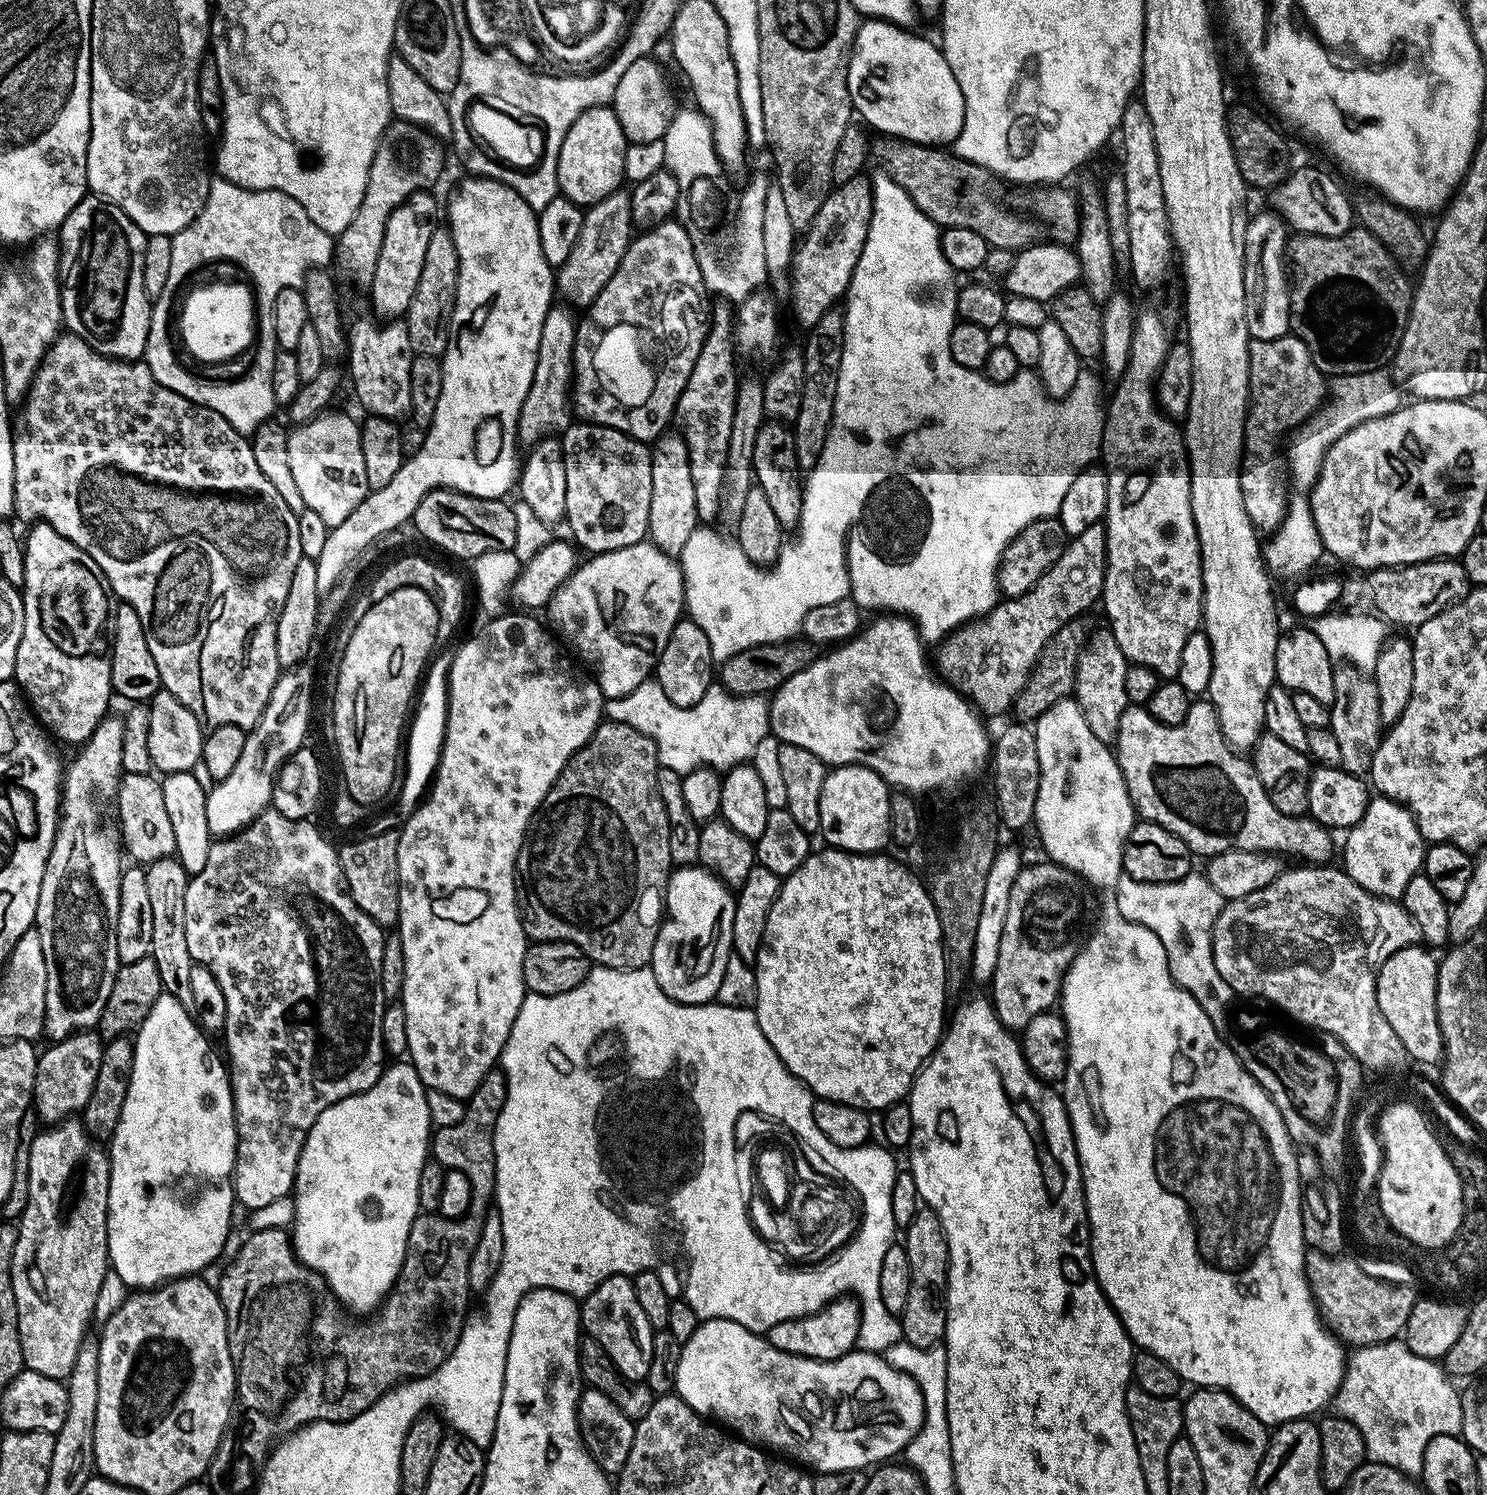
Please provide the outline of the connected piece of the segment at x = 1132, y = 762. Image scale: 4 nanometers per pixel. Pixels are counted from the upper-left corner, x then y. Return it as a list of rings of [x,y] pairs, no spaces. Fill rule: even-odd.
[[[1193,699],[1186,718],[1178,726],[1159,724],[1144,706],[1129,706],[1118,722],[1114,755],[1132,806],[1147,823],[1157,824],[1186,842],[1189,852],[1211,858],[1226,850],[1246,850],[1301,856],[1301,861],[1320,866],[1332,856],[1333,833],[1311,816],[1287,816],[1270,802],[1262,782],[1247,759],[1225,740],[1216,708],[1207,699]]]

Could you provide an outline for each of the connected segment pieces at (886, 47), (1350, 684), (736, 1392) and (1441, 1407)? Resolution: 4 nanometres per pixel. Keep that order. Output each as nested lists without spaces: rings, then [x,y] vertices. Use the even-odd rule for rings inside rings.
[[[865,19],[856,31],[856,45],[848,63],[848,89],[855,115],[859,119],[861,116],[869,129],[877,128],[885,137],[906,140],[909,144],[952,146],[962,130],[962,86],[954,78],[954,70],[950,70],[950,62],[946,62],[939,43],[931,44],[926,37],[915,36],[907,27],[888,20]]]
[[[1344,662],[1333,667],[1334,702],[1330,706],[1332,723],[1330,725],[1338,747],[1342,749],[1342,762],[1339,767],[1345,772],[1363,777],[1371,773],[1374,754],[1380,745],[1382,725],[1378,710],[1378,686],[1367,671],[1355,668]]]
[[[729,1320],[703,1321],[696,1327],[694,1334],[690,1334],[690,1338],[680,1349],[674,1392],[675,1395],[681,1396],[700,1416],[711,1417],[713,1421],[719,1422],[740,1439],[747,1440],[748,1443],[756,1445],[761,1450],[779,1454],[805,1469],[816,1472],[837,1472],[855,1468],[868,1470],[881,1462],[891,1461],[893,1458],[899,1457],[896,1456],[899,1452],[901,1455],[907,1449],[908,1443],[920,1433],[920,1427],[924,1425],[924,1396],[920,1392],[920,1387],[914,1382],[914,1378],[910,1378],[905,1372],[899,1372],[897,1368],[890,1366],[883,1355],[871,1350],[853,1350],[837,1360],[813,1360],[810,1356],[795,1356],[775,1348],[761,1333],[752,1332],[746,1326],[738,1326],[738,1322]]]
[[[1403,1339],[1388,1340],[1384,1344],[1367,1344],[1364,1348],[1355,1349],[1347,1357],[1344,1377],[1334,1397],[1334,1412],[1358,1426],[1368,1460],[1394,1466],[1394,1470],[1402,1470],[1402,1474],[1420,1478],[1427,1443],[1439,1435],[1459,1437],[1462,1433],[1462,1392],[1452,1384],[1455,1384],[1453,1377],[1445,1372],[1443,1363],[1414,1354]]]

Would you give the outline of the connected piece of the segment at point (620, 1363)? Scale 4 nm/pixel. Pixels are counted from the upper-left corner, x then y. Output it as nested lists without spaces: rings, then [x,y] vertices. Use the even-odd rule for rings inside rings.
[[[611,1276],[603,1280],[580,1304],[580,1323],[583,1331],[606,1350],[614,1366],[628,1380],[647,1381],[654,1330],[634,1298],[634,1286],[626,1276]]]

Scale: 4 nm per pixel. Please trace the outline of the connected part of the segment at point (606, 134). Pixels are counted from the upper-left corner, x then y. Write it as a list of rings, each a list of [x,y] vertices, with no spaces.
[[[610,106],[587,108],[566,130],[558,154],[556,186],[559,195],[581,206],[591,206],[621,187],[628,139],[622,134],[616,112]]]

